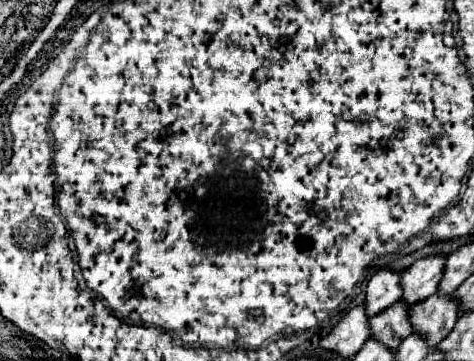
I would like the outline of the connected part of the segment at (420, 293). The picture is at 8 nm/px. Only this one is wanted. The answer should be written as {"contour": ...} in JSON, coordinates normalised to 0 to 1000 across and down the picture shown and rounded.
{"contour":[[[901,706],[880,717],[846,767],[850,828],[863,828],[863,839],[880,839],[914,817],[935,773],[943,712],[947,706]]]}

